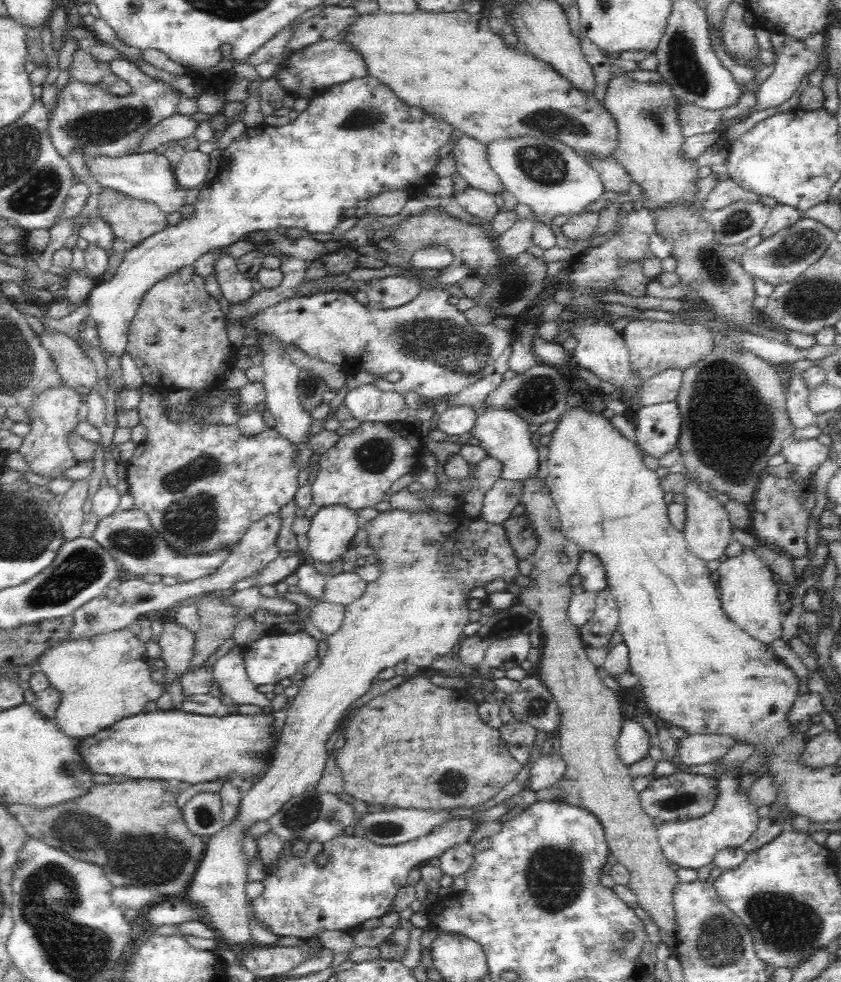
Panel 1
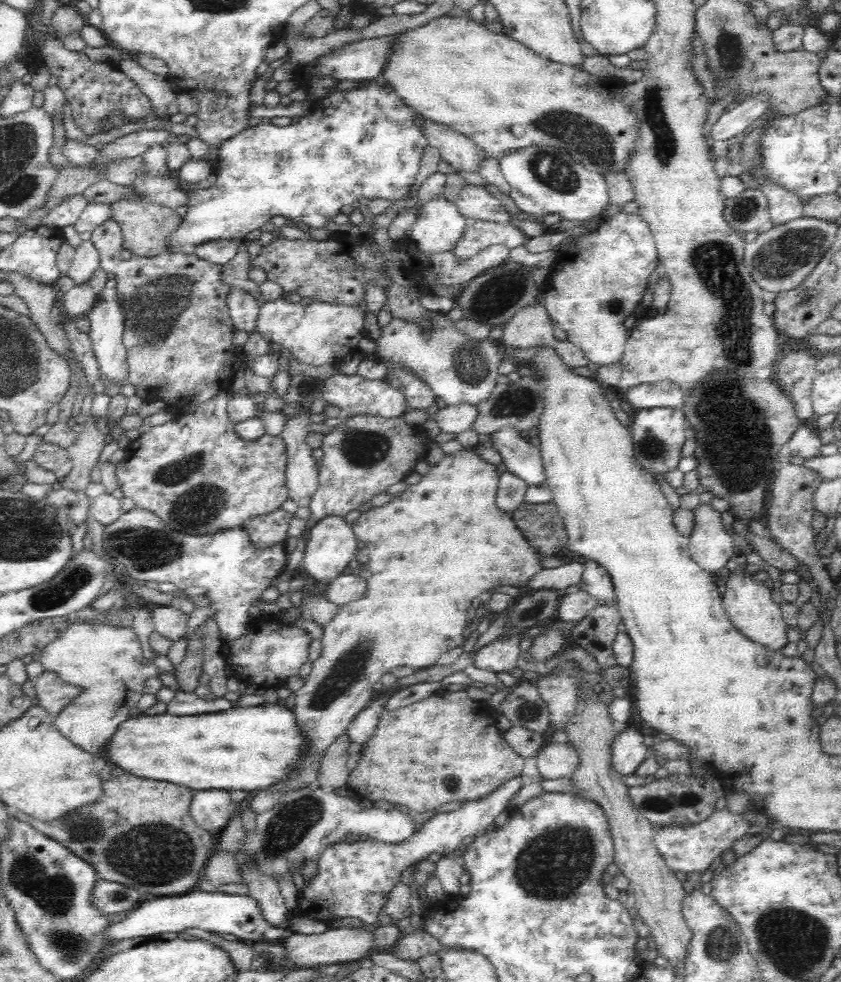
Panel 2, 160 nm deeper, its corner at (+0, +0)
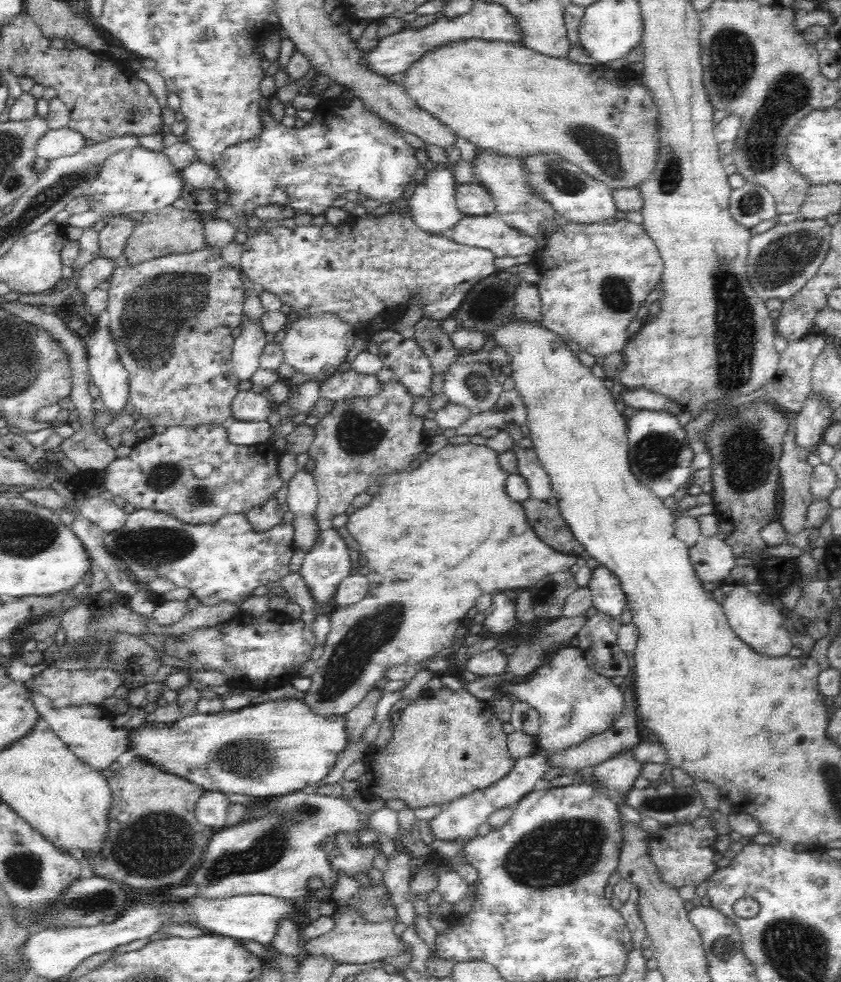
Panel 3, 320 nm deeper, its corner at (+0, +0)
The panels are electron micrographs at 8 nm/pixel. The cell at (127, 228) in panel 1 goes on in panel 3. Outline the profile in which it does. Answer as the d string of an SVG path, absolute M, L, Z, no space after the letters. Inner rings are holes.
M171 205L145 214L127 240L123 254L128 265L136 266L141 265L142 262L152 262L154 258L162 258L170 254L194 253L204 249L212 249L212 246L206 243L205 225L201 214L189 209L178 210Z

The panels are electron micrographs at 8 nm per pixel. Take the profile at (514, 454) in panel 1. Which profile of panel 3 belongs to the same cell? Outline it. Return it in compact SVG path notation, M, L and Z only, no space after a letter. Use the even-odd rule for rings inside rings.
M514 449L518 458L517 473L527 480L529 499L548 501L554 497L551 482L547 472L538 460L536 451L531 449Z

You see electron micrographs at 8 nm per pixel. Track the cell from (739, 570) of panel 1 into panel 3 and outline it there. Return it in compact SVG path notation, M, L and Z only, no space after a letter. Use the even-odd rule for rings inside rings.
M744 584L736 585L721 604L726 620L738 639L745 642L754 652L770 658L780 658L792 650L793 636L784 627L783 614L773 602L764 603L758 599L757 593L749 592Z

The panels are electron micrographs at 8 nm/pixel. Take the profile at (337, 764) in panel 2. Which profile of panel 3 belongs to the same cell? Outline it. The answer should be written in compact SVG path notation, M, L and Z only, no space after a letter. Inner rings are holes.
M380 686L370 690L364 699L346 714L350 744L356 743L364 735L366 728L375 722L376 708L384 693Z

